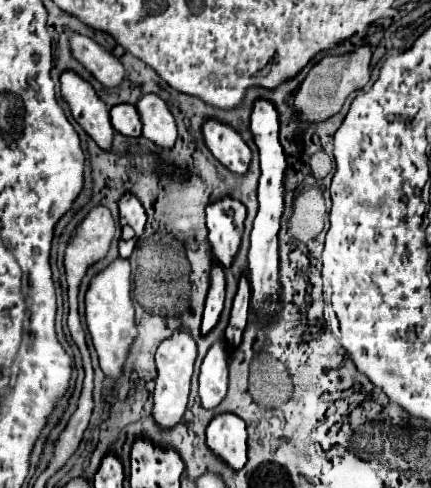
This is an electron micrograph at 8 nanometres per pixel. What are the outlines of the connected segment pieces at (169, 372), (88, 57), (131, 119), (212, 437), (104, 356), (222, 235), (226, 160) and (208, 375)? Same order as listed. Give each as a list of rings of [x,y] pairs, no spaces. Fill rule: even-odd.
[[[180,329],[176,331],[170,339],[166,339],[158,351],[156,351],[156,367],[158,367],[158,379],[156,379],[156,391],[154,391],[154,409],[152,409],[152,419],[158,423],[162,429],[170,429],[180,423],[186,403],[188,403],[188,393],[190,393],[190,379],[192,379],[192,367],[196,359],[196,343],[190,337],[188,331]]]
[[[82,35],[70,37],[68,45],[70,45],[72,57],[78,63],[82,63],[82,67],[86,71],[90,71],[90,75],[94,79],[98,79],[104,87],[112,89],[112,87],[118,87],[122,83],[124,67],[122,67],[122,63],[112,53],[104,51],[92,39],[82,37]]]
[[[122,103],[122,105],[112,107],[110,121],[112,121],[112,127],[126,137],[140,137],[142,133],[142,121],[134,105]]]
[[[224,413],[206,429],[206,445],[230,469],[240,471],[246,463],[246,425],[240,417]]]
[[[116,259],[108,269],[104,269],[102,273],[98,273],[92,279],[90,289],[86,293],[88,331],[92,335],[92,343],[96,347],[98,359],[100,359],[100,369],[112,381],[118,381],[122,377],[126,357],[138,337],[136,323],[134,323],[134,303],[132,303],[130,291],[132,291],[130,263],[126,259]]]
[[[224,197],[206,207],[206,229],[208,229],[210,253],[214,261],[224,269],[232,265],[238,253],[244,219],[246,219],[246,207],[232,197]]]
[[[210,119],[204,123],[202,131],[204,131],[208,149],[228,171],[236,175],[244,175],[248,171],[250,149],[232,127]]]
[[[226,341],[216,343],[202,361],[200,369],[200,405],[214,409],[228,389],[228,355]]]

